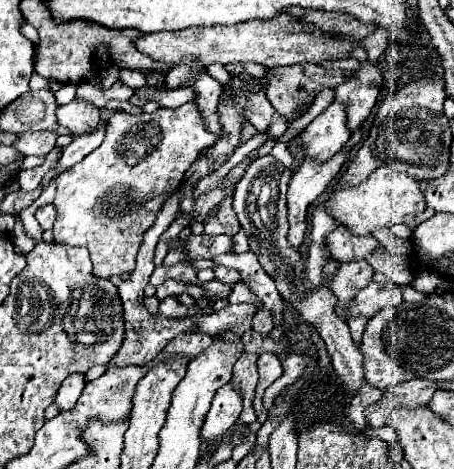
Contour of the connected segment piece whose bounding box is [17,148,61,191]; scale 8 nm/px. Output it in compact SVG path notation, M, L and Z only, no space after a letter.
M53 148L53 150L45 156L45 162L43 162L41 166L21 171L17 176L20 189L25 191L36 189L40 185L43 176L45 176L53 166L55 166L59 154L61 154L61 152L59 152L57 148Z

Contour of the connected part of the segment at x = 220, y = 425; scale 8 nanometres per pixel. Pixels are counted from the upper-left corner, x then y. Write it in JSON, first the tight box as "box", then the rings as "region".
{"box":[201,384,241,444],"region":[[[229,384],[217,390],[211,408],[201,426],[201,438],[207,444],[217,444],[223,434],[237,422],[241,414],[241,394]]]}

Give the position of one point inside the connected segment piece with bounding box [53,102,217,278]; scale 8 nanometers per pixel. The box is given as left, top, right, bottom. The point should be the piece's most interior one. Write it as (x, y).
(105, 202)

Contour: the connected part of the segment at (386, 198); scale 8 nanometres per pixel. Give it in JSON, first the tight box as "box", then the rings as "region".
{"box":[329,164,425,236],"region":[[[383,164],[375,170],[365,182],[359,186],[339,190],[329,200],[329,210],[339,218],[343,226],[347,226],[357,236],[371,236],[375,230],[403,224],[405,216],[417,216],[425,210],[425,198],[419,190],[419,182],[407,176],[405,172],[397,172],[391,164]]]}

